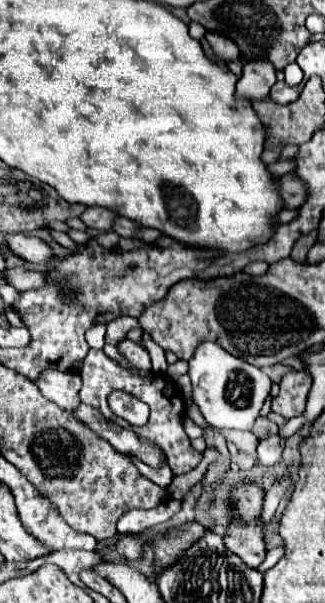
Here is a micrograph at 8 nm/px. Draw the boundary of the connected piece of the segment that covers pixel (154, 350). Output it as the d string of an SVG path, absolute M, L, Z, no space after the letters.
M143 334L141 342L143 342L143 346L147 348L147 352L149 352L149 356L151 356L151 362L153 362L153 372L155 372L155 374L165 374L165 372L167 372L165 350L161 350L161 346L153 344L153 342L151 342L151 338L149 338L149 334Z

